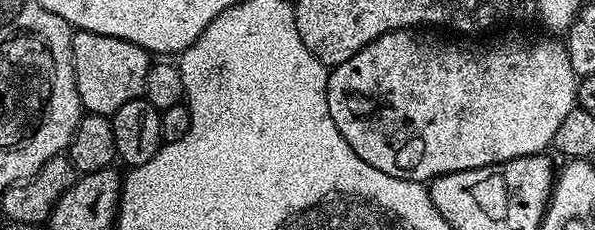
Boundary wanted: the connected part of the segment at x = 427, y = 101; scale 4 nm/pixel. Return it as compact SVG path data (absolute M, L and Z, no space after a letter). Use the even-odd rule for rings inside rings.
M419 29L395 30L394 32L386 32L382 36L378 36L370 44L366 44L358 52L354 52L354 56L350 56L350 60L343 62L341 66L335 67L328 75L328 107L330 108L330 116L334 120L334 124L338 128L338 132L346 140L346 144L350 144L350 148L354 148L354 152L358 152L358 156L362 156L362 160L366 160L366 164L370 164L374 168L378 168L378 172L386 172L386 176L398 176L402 180L414 180L415 182L427 183L429 180L436 178L439 174L453 174L459 170L473 170L474 168L482 168L483 166L496 166L499 162L509 162L515 158L525 158L531 154L544 154L549 149L554 140L554 134L558 132L558 128L562 125L562 120L566 117L566 112L570 112L572 107L577 105L576 91L578 89L578 75L574 72L574 68L570 64L570 56L568 55L567 45L563 41L555 42L555 37L544 36L548 38L540 38L537 42L480 42L484 40L472 40L467 46L467 41L456 40L460 42L447 42L444 38L435 38L435 33L421 32Z

